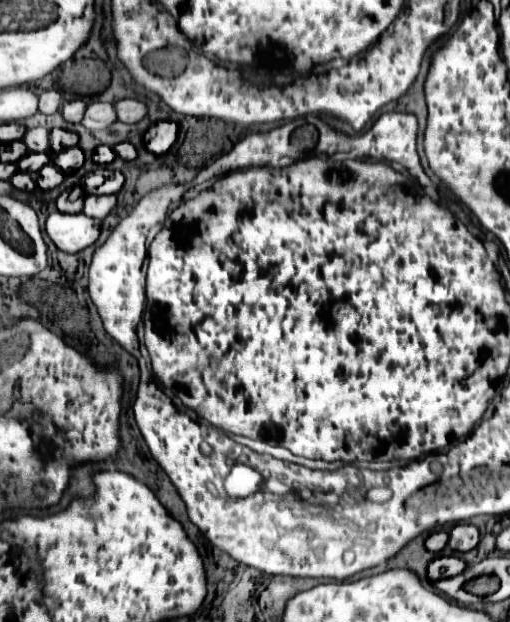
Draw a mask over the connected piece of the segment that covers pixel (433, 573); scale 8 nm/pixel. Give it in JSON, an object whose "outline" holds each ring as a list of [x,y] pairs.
{"outline":[[[441,556],[441,558],[435,558],[433,562],[429,562],[427,576],[429,576],[429,580],[437,582],[437,580],[443,580],[443,578],[453,578],[453,576],[465,572],[465,568],[467,568],[467,562],[463,558]]]}

